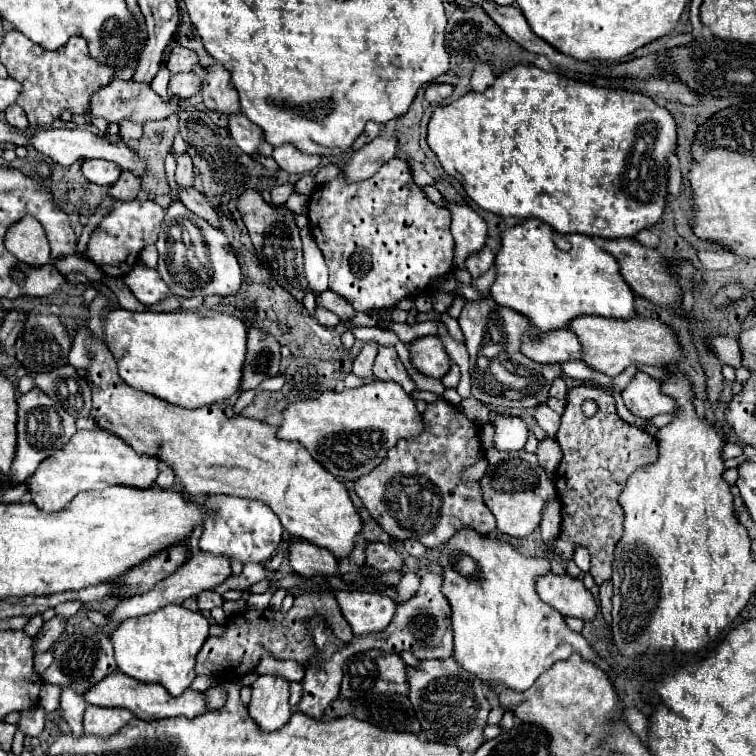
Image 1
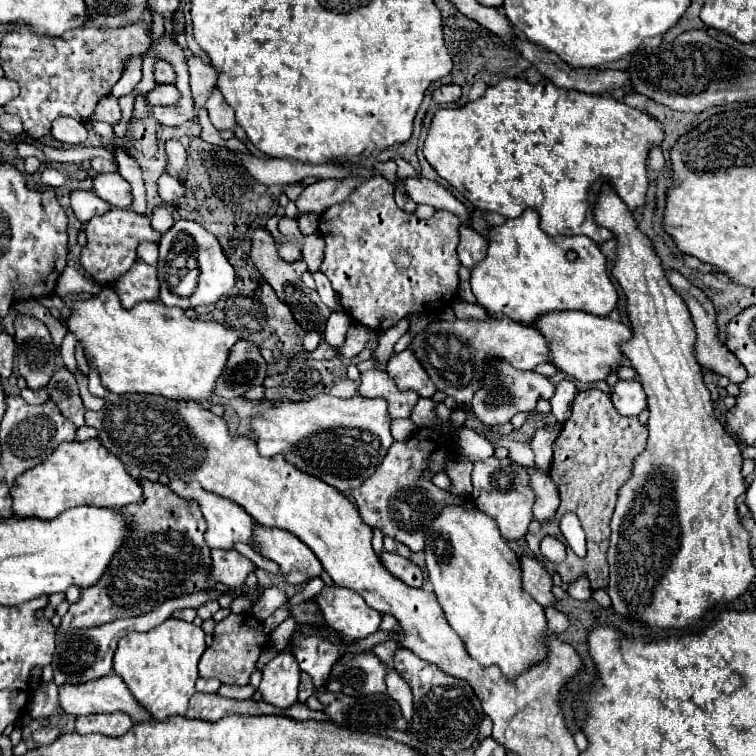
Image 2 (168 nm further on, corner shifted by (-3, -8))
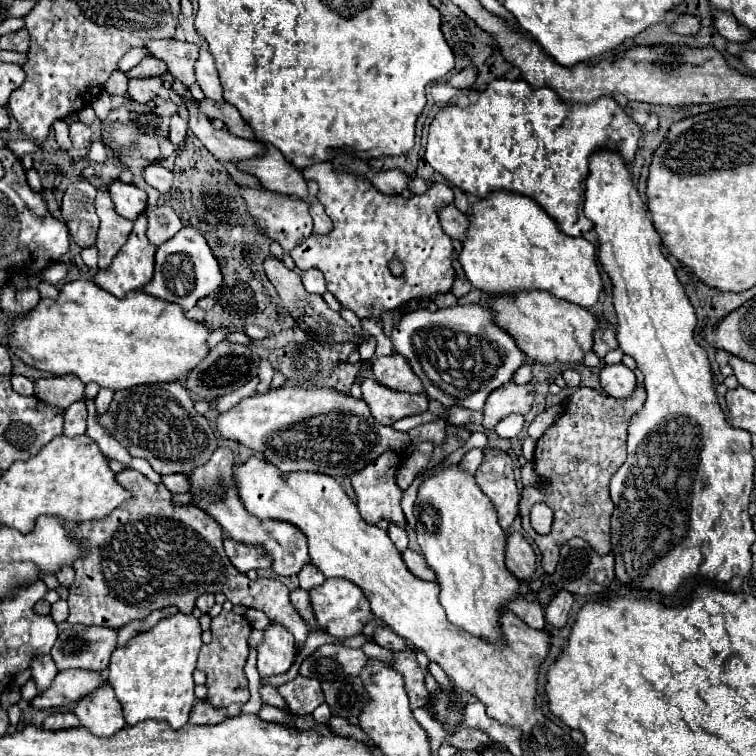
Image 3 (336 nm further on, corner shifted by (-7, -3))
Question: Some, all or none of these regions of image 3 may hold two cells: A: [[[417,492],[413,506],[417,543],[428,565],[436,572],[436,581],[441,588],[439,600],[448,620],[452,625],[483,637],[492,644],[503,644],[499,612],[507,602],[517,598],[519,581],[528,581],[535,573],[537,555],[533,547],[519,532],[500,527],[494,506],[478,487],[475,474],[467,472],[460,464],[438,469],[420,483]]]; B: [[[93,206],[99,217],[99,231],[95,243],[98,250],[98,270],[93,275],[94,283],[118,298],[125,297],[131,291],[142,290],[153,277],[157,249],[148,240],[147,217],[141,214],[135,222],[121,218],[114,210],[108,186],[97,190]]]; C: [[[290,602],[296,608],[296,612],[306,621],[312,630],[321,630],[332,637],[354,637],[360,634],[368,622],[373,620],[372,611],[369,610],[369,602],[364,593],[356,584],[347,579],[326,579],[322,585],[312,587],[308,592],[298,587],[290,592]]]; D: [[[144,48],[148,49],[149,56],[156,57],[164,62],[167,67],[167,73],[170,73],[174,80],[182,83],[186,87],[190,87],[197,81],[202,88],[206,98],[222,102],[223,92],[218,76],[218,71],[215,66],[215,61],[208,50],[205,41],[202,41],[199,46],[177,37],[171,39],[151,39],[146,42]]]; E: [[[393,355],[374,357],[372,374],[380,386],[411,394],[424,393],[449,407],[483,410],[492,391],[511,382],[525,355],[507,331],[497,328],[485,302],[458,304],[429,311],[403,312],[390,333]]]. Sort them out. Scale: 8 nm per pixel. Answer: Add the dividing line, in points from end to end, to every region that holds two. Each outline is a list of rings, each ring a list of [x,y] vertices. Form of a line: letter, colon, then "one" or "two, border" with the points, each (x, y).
A: two, border (508, 531), (505, 536), (503, 562), (505, 568), (519, 580)
B: two, border (134, 222), (127, 239), (119, 248), (111, 263), (98, 270)
C: two, border (307, 592), (312, 618), (319, 629)
D: two, border (199, 46), (193, 64), (196, 80)
E: two, border (393, 354), (400, 354), (405, 359), (419, 379), (423, 391)

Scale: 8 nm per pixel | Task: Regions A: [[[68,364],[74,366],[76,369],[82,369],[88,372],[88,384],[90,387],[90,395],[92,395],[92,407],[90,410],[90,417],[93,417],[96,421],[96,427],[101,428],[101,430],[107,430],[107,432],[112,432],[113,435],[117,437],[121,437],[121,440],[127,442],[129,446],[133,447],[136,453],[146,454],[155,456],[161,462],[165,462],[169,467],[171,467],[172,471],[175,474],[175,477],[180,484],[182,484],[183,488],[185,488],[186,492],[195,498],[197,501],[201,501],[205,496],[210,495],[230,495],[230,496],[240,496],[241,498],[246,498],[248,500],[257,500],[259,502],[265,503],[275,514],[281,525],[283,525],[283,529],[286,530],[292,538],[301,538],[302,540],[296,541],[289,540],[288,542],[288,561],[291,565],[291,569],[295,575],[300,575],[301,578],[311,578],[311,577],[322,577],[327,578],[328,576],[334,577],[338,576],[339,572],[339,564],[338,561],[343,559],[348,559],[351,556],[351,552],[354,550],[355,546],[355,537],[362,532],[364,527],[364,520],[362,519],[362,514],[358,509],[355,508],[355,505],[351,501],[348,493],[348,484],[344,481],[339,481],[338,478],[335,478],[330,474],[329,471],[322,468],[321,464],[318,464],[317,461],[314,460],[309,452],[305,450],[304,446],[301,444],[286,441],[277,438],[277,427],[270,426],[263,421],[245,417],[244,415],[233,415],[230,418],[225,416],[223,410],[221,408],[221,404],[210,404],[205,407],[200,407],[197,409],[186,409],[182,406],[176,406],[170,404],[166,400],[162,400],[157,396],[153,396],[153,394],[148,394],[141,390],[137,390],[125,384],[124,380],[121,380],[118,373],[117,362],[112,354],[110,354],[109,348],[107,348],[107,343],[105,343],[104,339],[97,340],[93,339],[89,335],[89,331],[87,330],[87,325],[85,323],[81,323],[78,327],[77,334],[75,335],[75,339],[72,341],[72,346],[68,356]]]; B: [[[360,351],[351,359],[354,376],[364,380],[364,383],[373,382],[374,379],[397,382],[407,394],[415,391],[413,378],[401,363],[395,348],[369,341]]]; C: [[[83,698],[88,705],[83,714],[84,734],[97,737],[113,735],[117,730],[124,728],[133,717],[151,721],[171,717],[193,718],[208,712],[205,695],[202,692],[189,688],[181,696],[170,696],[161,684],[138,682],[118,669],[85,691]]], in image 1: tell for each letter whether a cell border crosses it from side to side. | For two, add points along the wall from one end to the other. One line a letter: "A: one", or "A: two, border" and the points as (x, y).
A: two, border (302, 540), (305, 539), (320, 547), (325, 547), (337, 561)
B: two, border (380, 345), (377, 348), (371, 368), (374, 378)
C: two, border (88, 705), (124, 707), (134, 716)

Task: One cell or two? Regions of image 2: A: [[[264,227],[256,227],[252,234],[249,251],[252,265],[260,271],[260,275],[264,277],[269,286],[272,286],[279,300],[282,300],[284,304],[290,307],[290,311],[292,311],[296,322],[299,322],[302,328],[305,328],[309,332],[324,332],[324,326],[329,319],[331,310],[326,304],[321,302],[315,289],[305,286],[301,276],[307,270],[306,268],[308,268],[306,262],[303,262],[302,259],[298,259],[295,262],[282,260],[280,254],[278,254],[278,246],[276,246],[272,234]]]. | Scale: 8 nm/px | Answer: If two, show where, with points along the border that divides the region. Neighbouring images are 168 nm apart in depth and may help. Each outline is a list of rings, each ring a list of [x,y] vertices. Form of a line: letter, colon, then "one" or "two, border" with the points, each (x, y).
A: one

